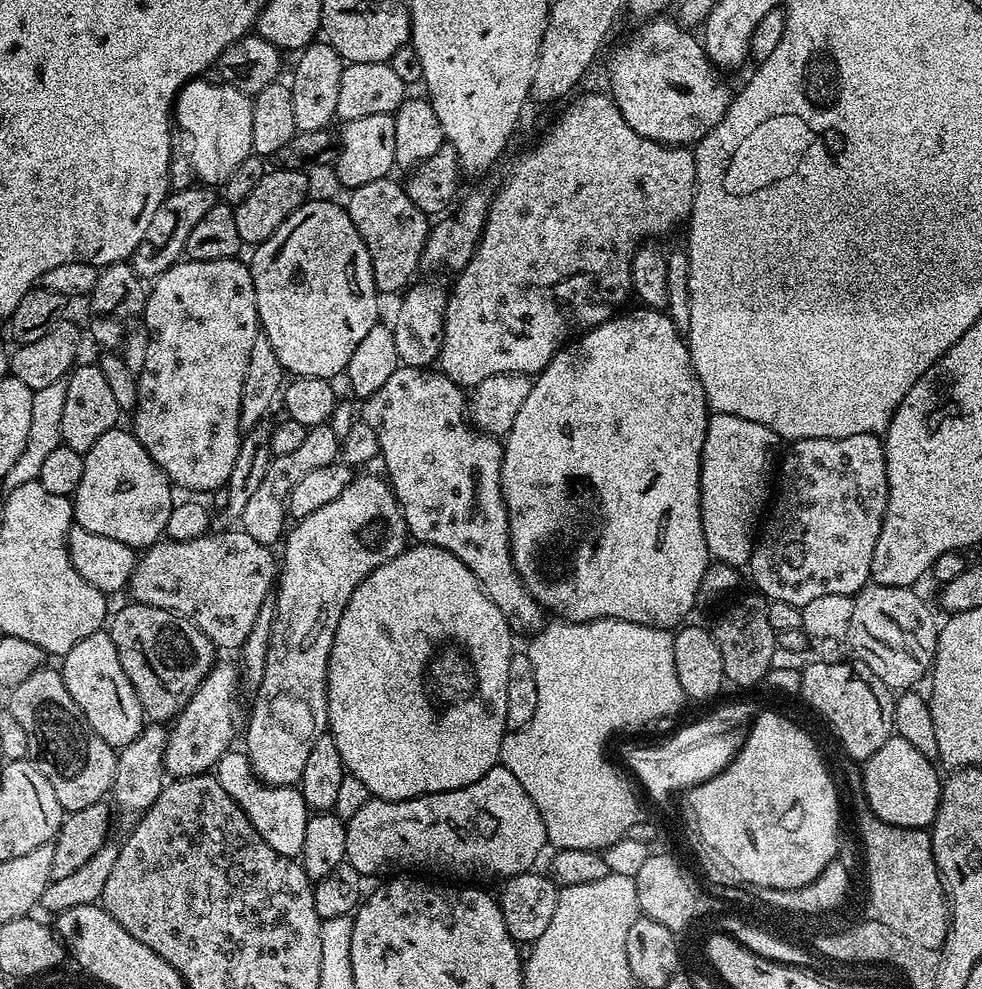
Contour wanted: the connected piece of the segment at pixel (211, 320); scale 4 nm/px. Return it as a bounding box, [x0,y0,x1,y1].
[130,259,258,493]

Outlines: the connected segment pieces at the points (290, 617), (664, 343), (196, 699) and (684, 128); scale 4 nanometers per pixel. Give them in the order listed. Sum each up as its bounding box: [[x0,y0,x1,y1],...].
[[246,500,387,785],[500,306,710,630],[164,662,237,777],[608,14,734,146]]

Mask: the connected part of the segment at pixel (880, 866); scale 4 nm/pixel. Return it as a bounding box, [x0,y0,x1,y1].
[856,795,950,949]

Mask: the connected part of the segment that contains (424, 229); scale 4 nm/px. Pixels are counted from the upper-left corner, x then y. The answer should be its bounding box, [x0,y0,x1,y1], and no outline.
[346,178,429,293]

